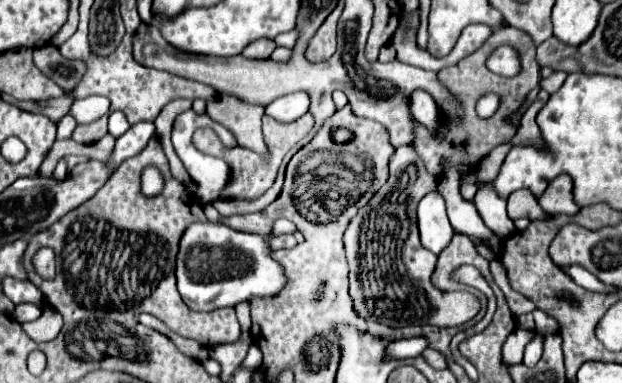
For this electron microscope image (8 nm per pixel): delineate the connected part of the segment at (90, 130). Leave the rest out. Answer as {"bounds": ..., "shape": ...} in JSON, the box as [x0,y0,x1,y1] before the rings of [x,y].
{"bounds":[74,115,108,143],"shape":[[[104,115],[102,119],[88,123],[88,125],[80,125],[74,129],[74,141],[76,143],[94,143],[98,139],[102,139],[102,135],[106,133],[106,119],[108,115]]]}

